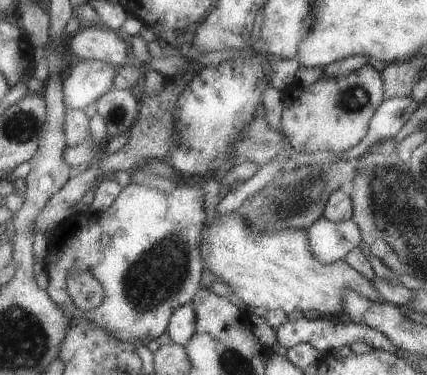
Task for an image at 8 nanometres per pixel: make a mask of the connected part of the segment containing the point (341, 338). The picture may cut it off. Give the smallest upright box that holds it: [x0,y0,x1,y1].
[276,315,394,354]

